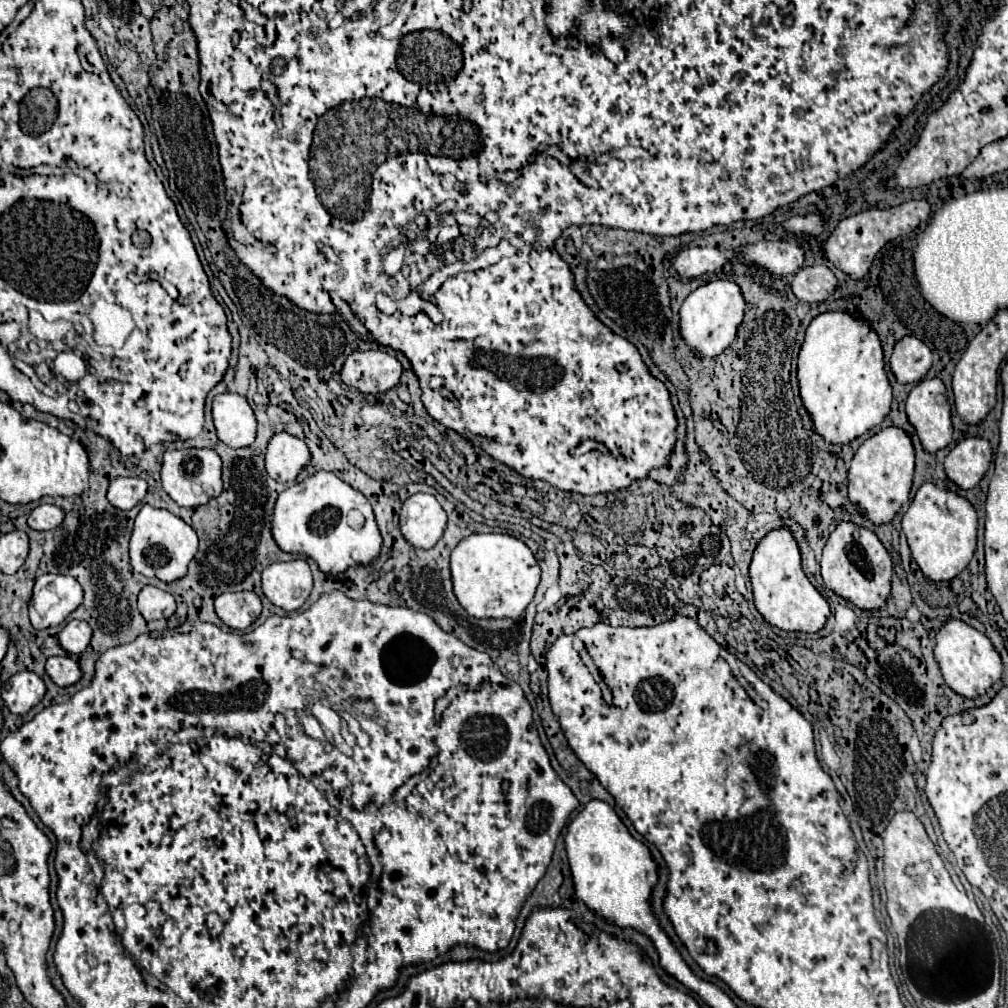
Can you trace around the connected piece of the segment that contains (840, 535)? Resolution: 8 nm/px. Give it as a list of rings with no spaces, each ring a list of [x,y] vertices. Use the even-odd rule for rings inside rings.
[[[840,522],[828,536],[822,554],[822,580],[826,588],[862,610],[882,610],[890,596],[892,560],[874,532],[852,522]]]

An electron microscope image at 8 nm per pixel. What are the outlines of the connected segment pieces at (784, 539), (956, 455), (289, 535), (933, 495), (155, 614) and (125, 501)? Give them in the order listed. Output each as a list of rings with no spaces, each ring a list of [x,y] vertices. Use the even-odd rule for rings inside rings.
[[[778,528],[760,540],[750,564],[750,582],[754,606],[772,626],[786,632],[818,632],[824,628],[830,616],[830,606],[806,578],[800,566],[800,550],[790,530]]]
[[[966,438],[950,450],[944,460],[944,472],[958,488],[974,488],[986,474],[992,460],[992,446],[984,438]]]
[[[316,472],[312,476],[308,476],[306,480],[286,488],[284,492],[278,494],[278,500],[274,504],[274,512],[270,514],[270,526],[272,526],[272,536],[276,540],[276,544],[280,546],[280,550],[284,552],[296,552],[296,554],[306,554],[310,556],[318,568],[326,574],[340,574],[344,572],[346,568],[350,566],[356,566],[356,564],[368,564],[372,562],[378,552],[380,552],[380,546],[382,546],[382,536],[380,536],[380,530],[376,526],[376,520],[374,520],[374,512],[372,512],[372,506],[370,502],[366,500],[366,496],[358,490],[354,490],[350,484],[342,482],[336,474],[332,472]],[[356,508],[364,514],[364,526],[362,528],[350,528],[348,522],[346,522],[346,516],[348,512]]]
[[[922,484],[908,512],[902,516],[902,530],[908,538],[912,558],[922,574],[934,582],[950,582],[970,564],[976,552],[976,526],[974,506],[966,498],[934,484]]]
[[[146,586],[138,594],[138,610],[146,620],[160,620],[168,618],[176,610],[176,602],[172,594],[156,588],[156,586]]]
[[[138,476],[134,478],[114,478],[108,486],[108,502],[114,508],[130,510],[146,496],[146,482]]]

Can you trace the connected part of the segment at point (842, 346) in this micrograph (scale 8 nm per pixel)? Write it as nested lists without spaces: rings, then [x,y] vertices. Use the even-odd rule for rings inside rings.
[[[826,312],[816,316],[804,336],[798,352],[798,390],[802,404],[812,420],[812,430],[828,444],[848,444],[878,426],[890,412],[892,388],[884,372],[882,346],[876,332],[864,318],[854,318],[848,312]]]

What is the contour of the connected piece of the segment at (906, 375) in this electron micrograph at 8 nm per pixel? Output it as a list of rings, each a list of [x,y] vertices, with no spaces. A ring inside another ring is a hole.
[[[904,336],[892,352],[890,368],[900,384],[920,382],[932,366],[930,348],[914,336]]]

